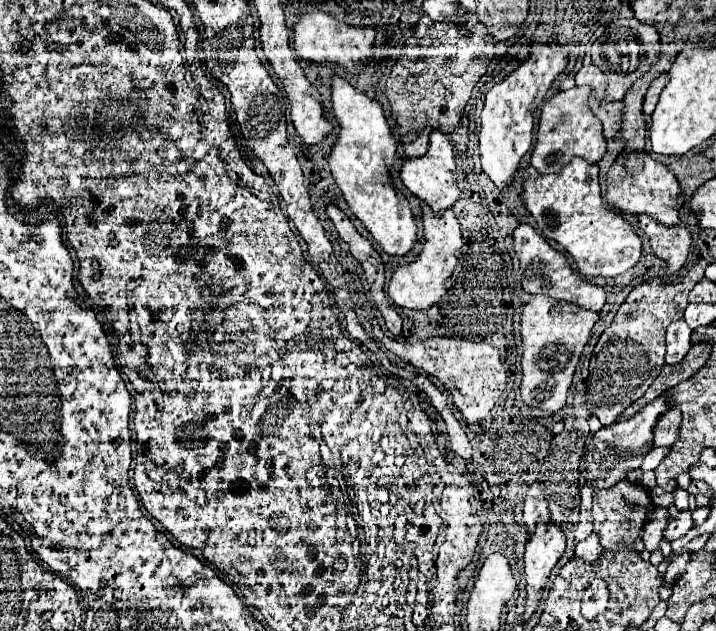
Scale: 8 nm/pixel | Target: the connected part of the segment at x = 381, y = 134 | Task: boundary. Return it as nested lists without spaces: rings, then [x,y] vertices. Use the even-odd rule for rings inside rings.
[[[333,75],[333,79],[331,79],[331,103],[333,103],[333,117],[339,123],[337,141],[329,153],[329,167],[331,167],[331,175],[333,175],[335,183],[339,185],[349,209],[367,227],[367,231],[373,235],[373,239],[381,245],[381,249],[385,253],[389,253],[389,255],[409,253],[415,239],[417,239],[417,225],[415,225],[415,219],[411,215],[409,203],[405,201],[405,197],[399,197],[395,193],[395,189],[391,187],[391,181],[389,181],[389,167],[393,163],[397,143],[391,135],[391,129],[387,125],[387,119],[383,115],[379,101],[357,91],[347,79]]]

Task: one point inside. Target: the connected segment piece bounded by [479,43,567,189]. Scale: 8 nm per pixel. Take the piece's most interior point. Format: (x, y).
(507, 119)

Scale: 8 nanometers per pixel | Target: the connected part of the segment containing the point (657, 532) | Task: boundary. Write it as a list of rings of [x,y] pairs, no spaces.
[[[659,507],[659,509],[655,509],[653,517],[647,521],[645,531],[643,531],[643,543],[645,543],[647,551],[657,551],[659,549],[665,527],[667,527],[667,509]]]

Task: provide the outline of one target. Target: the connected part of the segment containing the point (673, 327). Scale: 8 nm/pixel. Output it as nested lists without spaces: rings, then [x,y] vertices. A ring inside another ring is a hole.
[[[679,319],[667,327],[667,357],[669,365],[679,363],[691,349],[691,327],[685,319]]]

